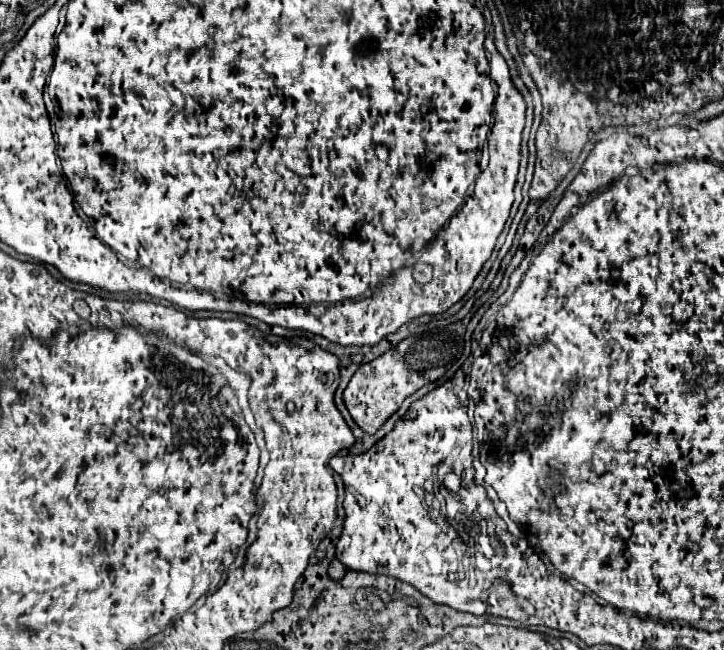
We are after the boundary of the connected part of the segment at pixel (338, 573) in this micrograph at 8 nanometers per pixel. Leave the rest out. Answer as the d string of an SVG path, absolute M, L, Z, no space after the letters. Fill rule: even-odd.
M333 559L331 565L329 565L329 569L327 569L327 573L329 573L329 577L331 577L333 581L341 581L347 571L349 571L349 569L347 569L343 563L339 563L337 559Z

